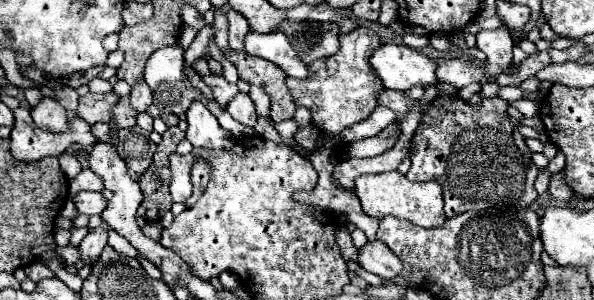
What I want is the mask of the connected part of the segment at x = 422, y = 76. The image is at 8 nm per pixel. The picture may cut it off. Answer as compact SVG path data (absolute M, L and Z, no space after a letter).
M384 44L380 46L370 64L374 66L376 74L382 78L388 90L410 90L412 86L428 88L438 82L436 78L436 64L432 60L404 44Z

